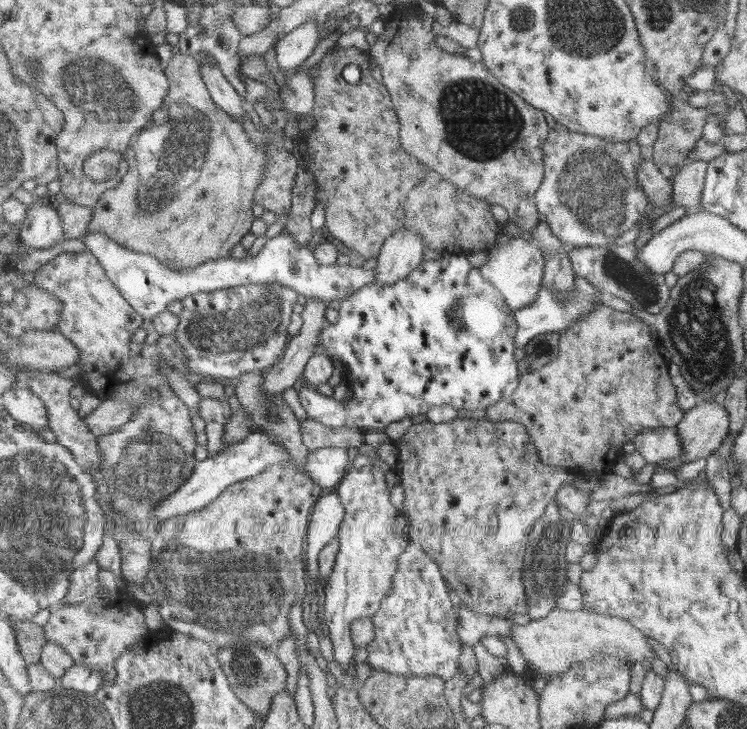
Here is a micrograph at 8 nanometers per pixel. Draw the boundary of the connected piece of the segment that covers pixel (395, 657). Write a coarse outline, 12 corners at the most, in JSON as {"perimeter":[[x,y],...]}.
{"perimeter":[[410,540],[373,616],[366,661],[453,678],[458,613],[440,566]]}

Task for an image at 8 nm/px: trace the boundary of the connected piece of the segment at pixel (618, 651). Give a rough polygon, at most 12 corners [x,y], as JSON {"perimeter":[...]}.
{"perimeter":[[553,609],[512,626],[510,642],[548,679],[599,655],[657,657],[611,615]]}

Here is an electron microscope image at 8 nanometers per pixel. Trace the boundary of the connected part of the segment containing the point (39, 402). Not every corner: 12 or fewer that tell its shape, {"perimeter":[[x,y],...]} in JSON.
{"perimeter":[[11,389],[4,409],[37,431],[50,425],[47,405],[31,389]]}

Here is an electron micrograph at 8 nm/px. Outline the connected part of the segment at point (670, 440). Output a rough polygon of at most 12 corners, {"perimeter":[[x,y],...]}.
{"perimeter":[[677,426],[645,429],[633,443],[651,464],[681,455]]}

